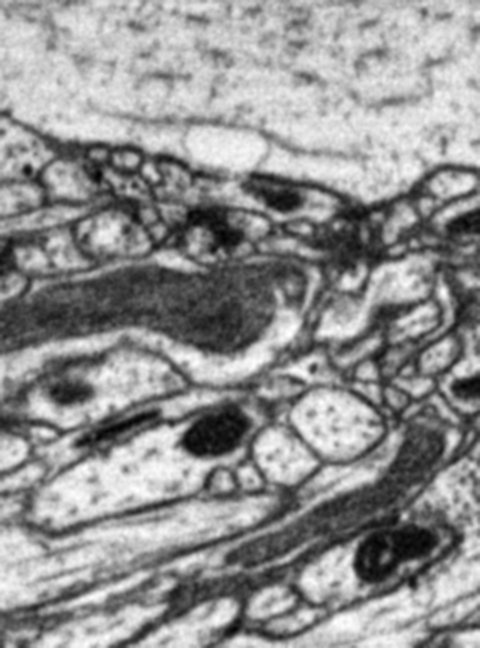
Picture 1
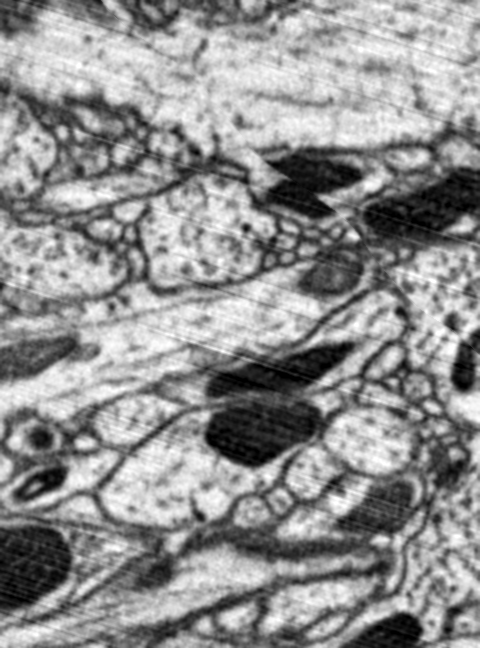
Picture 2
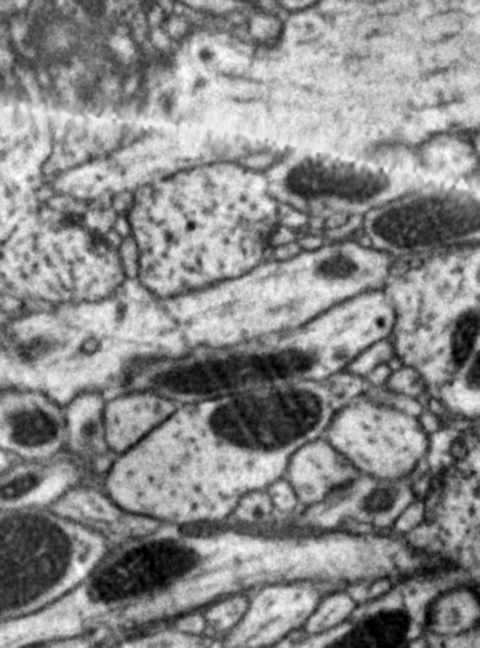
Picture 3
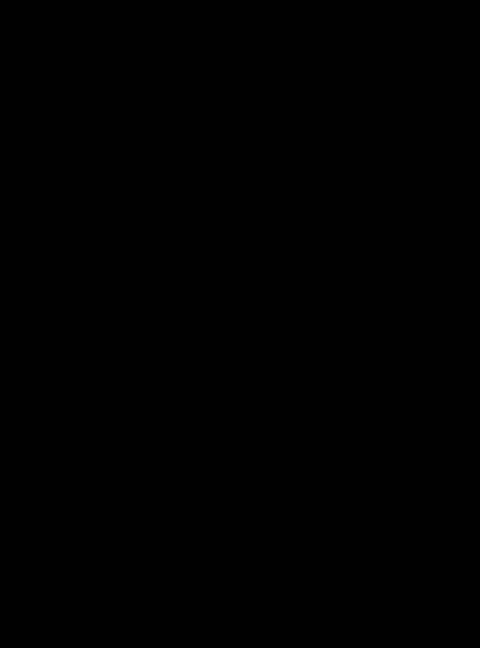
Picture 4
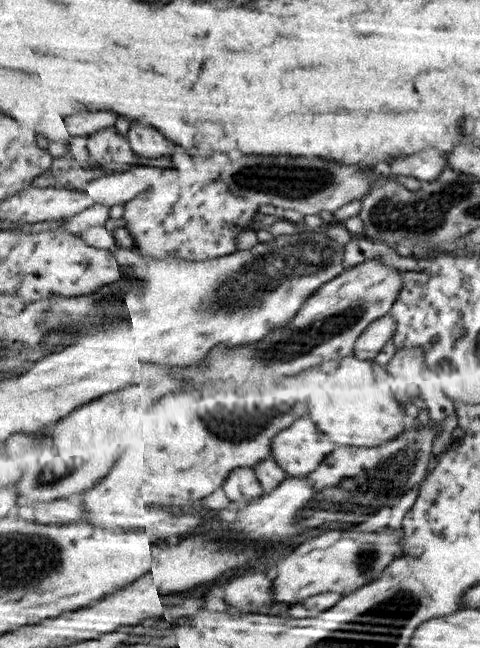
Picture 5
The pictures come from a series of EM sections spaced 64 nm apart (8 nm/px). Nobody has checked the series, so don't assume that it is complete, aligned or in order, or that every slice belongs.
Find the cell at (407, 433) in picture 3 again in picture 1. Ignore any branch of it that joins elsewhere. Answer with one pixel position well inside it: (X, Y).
(341, 426)

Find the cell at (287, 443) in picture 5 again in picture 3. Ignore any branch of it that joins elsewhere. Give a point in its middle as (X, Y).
(317, 470)

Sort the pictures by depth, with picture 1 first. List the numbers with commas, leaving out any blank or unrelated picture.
1, 5, 2, 3

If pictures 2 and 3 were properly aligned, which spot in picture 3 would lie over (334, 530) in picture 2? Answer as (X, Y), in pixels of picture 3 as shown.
(331, 522)

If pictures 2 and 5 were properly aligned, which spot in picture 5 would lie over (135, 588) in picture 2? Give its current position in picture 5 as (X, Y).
(137, 589)

